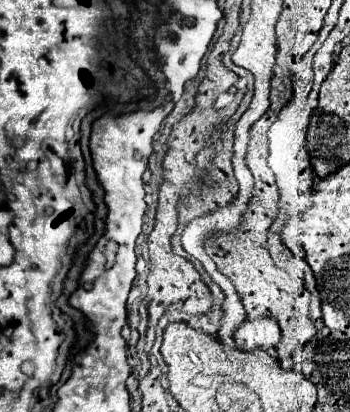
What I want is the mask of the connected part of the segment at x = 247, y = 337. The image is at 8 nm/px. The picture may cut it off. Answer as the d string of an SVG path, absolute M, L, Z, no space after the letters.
M256 318L256 320L246 320L234 336L236 348L238 350L270 350L270 348L278 348L282 336L280 336L280 328L272 318Z

